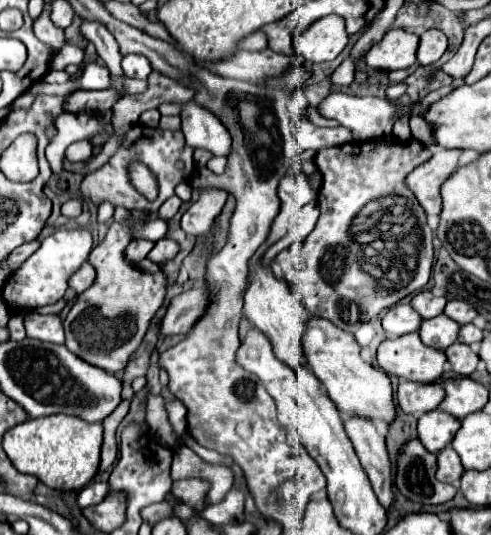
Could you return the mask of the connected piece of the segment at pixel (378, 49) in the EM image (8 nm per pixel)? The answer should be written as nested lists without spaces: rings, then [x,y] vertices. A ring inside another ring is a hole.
[[[390,29],[384,39],[370,47],[366,65],[382,71],[396,71],[416,63],[418,35],[404,29]]]

